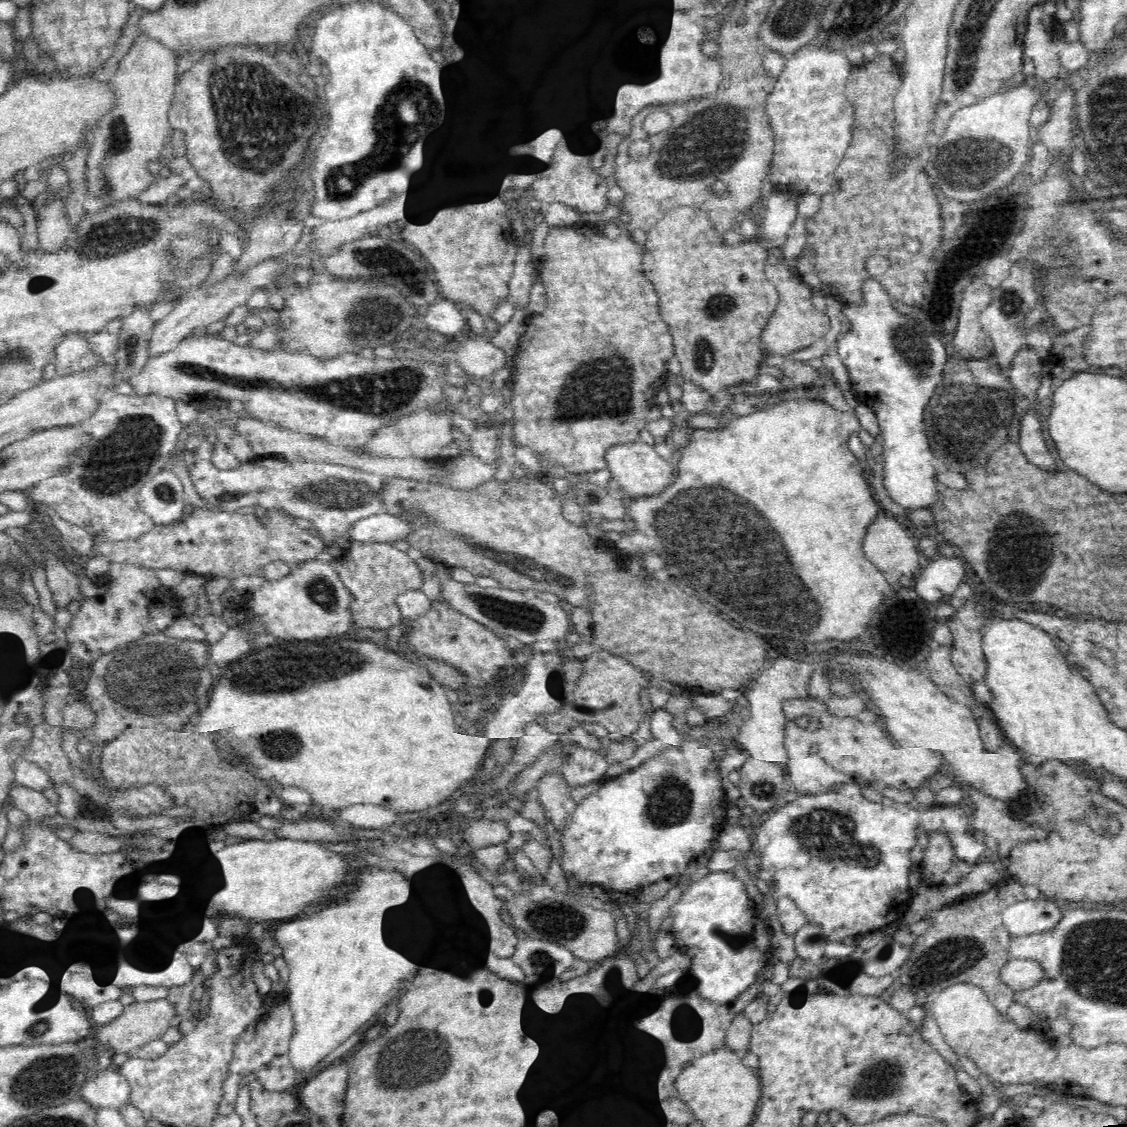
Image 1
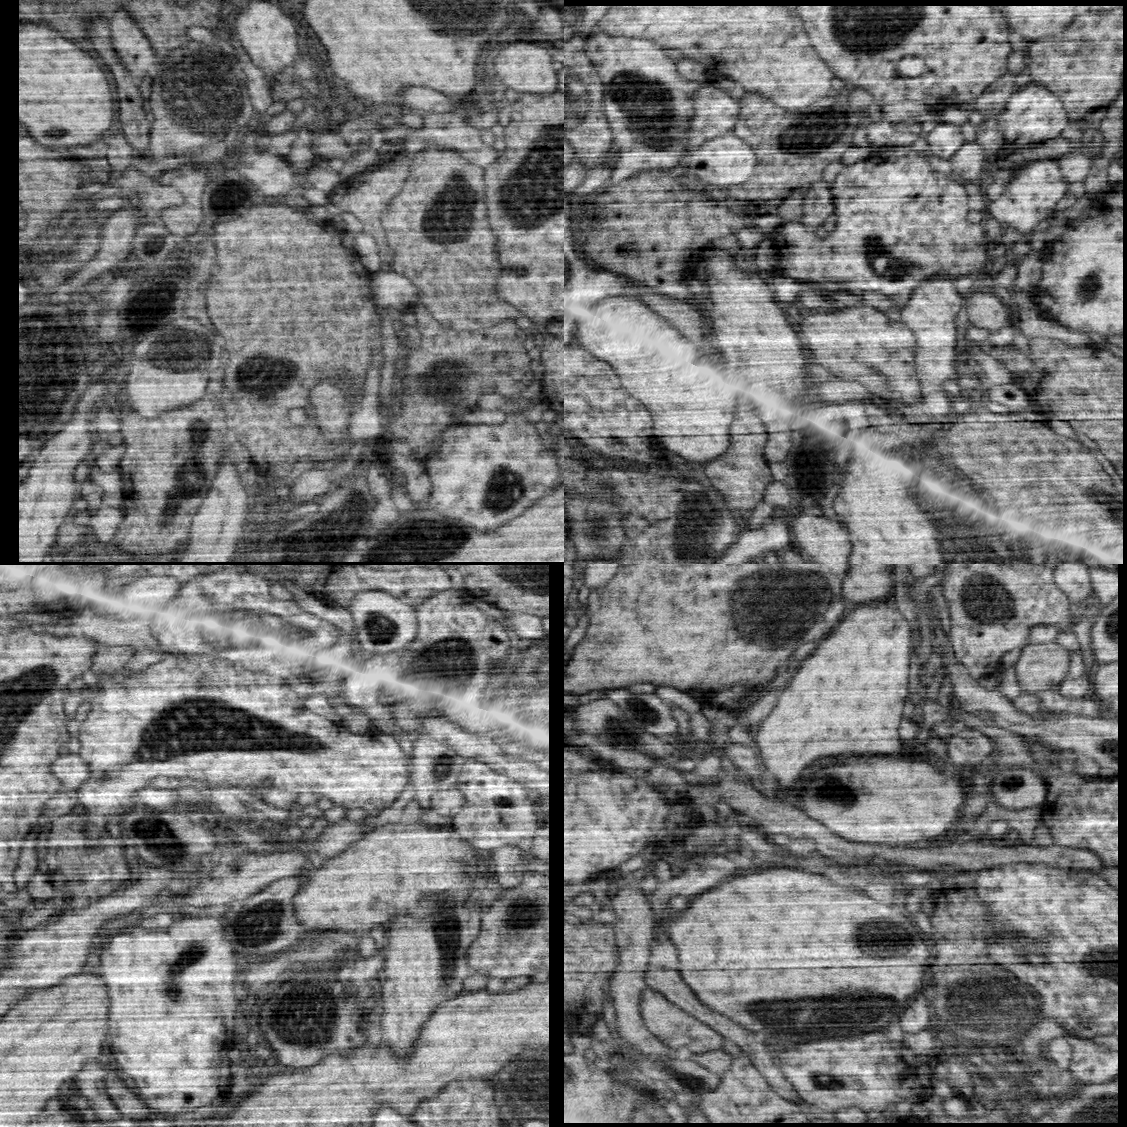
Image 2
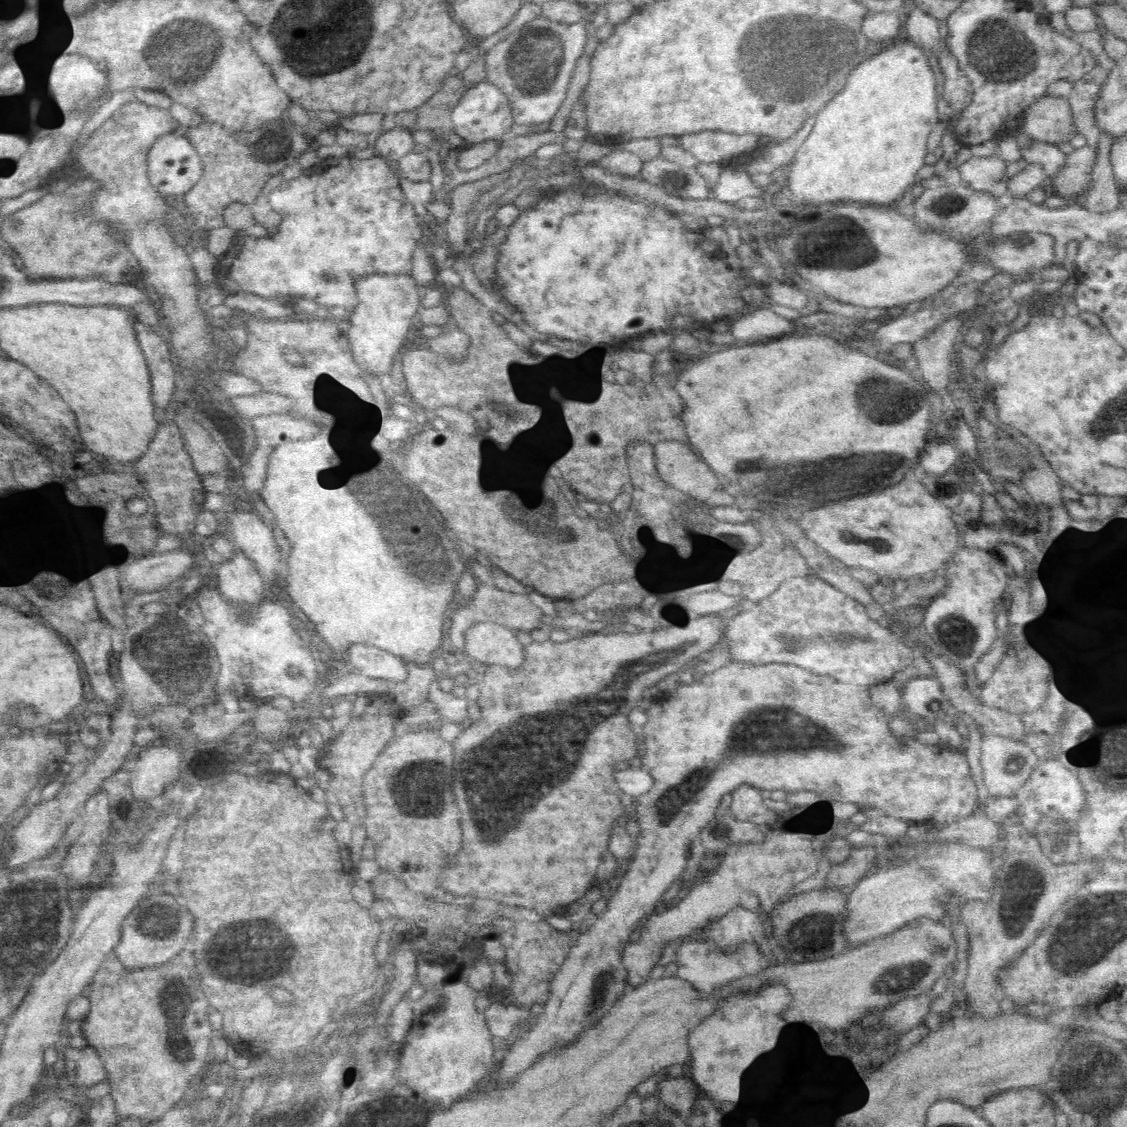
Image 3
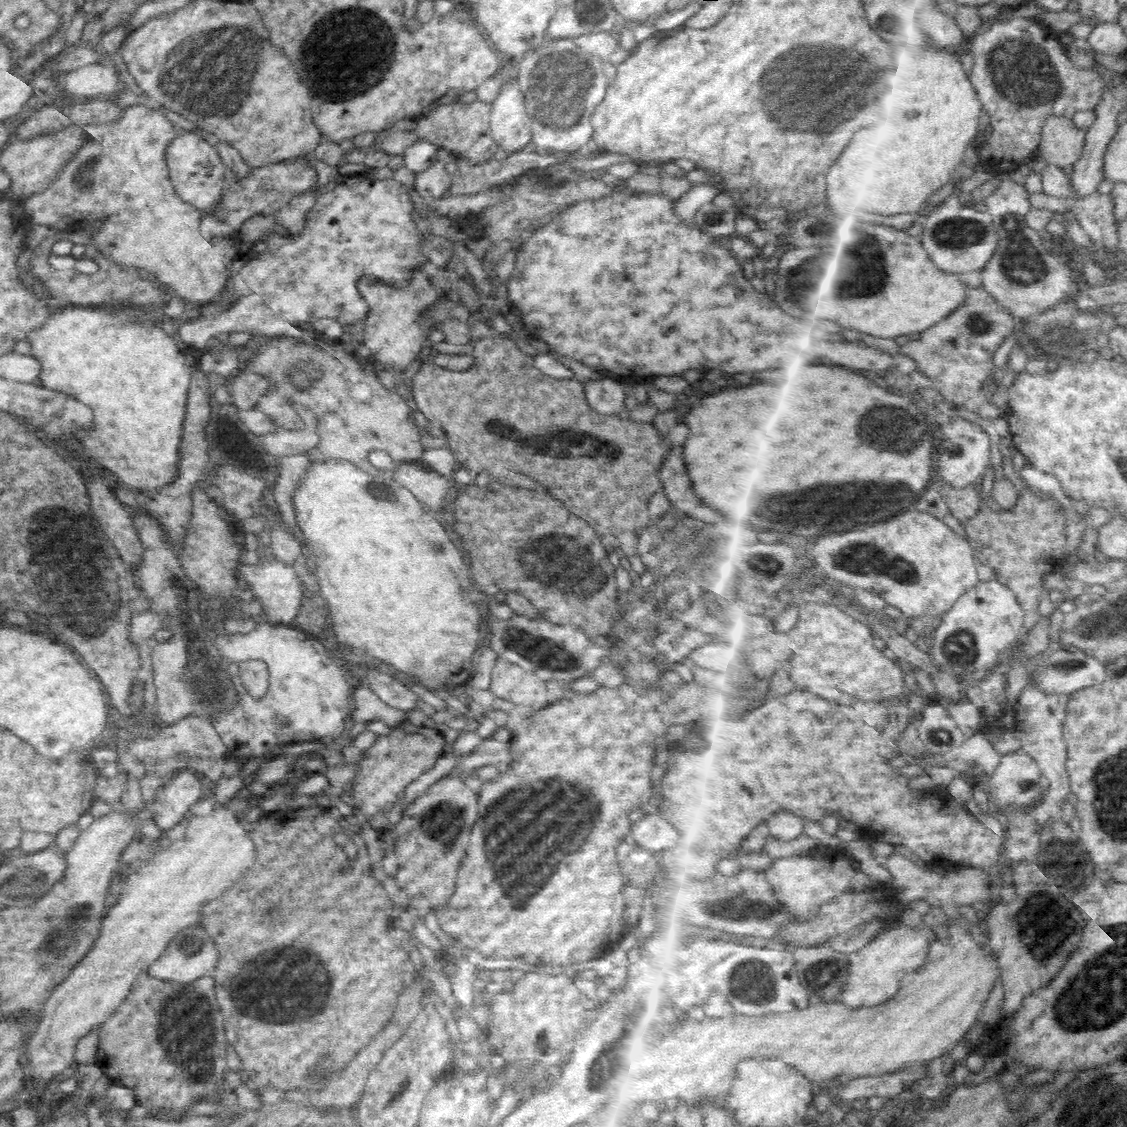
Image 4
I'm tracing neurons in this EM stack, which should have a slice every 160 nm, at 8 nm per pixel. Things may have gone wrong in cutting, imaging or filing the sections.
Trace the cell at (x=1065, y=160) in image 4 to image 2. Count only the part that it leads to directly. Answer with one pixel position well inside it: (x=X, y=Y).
(x=1043, y=666)

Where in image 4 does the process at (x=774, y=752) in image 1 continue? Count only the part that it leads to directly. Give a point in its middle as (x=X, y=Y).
(x=391, y=332)

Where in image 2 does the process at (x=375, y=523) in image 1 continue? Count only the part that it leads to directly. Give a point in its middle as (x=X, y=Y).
(x=155, y=590)

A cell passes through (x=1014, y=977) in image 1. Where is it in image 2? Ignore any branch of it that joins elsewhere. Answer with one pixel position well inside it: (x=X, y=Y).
(x=718, y=112)

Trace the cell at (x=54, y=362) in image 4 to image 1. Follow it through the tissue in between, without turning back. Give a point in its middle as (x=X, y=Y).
(x=1050, y=712)

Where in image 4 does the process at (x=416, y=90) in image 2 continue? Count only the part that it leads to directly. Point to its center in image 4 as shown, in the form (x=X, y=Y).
(x=387, y=687)

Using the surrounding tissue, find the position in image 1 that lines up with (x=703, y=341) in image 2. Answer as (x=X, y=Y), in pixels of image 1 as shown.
(x=1006, y=740)

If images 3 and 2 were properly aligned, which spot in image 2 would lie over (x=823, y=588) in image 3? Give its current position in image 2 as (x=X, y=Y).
(x=234, y=577)

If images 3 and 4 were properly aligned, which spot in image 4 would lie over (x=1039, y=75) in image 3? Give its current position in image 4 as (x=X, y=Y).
(x=1071, y=102)

